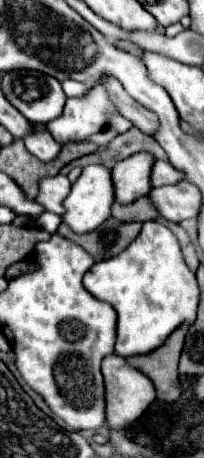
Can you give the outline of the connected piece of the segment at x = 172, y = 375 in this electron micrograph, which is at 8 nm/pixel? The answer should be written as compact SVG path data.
M187 323L179 325L169 337L167 341L153 349L151 353L139 355L139 357L129 357L129 365L133 365L135 369L143 371L157 389L157 399L159 401L177 401L181 395L181 387L179 387L179 355L183 349L183 341L187 335Z

